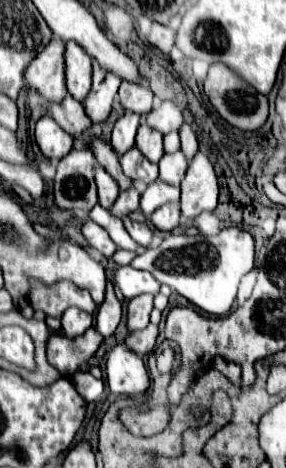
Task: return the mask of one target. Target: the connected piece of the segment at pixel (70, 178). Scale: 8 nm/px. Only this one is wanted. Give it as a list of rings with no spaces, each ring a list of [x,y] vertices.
[[[73,148],[57,164],[55,176],[55,204],[59,208],[89,210],[97,204],[97,186],[93,168],[97,160],[89,148]]]

